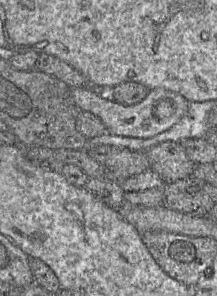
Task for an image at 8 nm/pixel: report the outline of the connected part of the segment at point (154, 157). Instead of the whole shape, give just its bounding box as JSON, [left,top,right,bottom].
[145,142,195,184]

